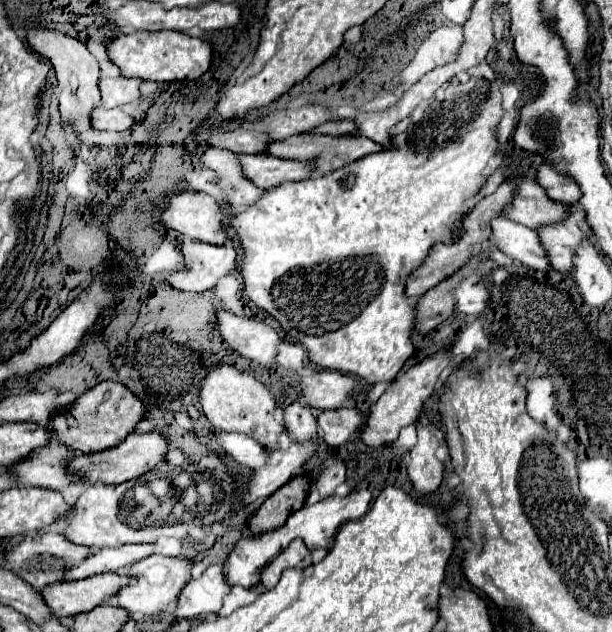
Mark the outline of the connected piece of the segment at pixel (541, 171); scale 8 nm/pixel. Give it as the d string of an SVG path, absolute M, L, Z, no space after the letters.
M542 164L536 168L536 182L546 190L546 194L556 200L556 202L564 202L564 204L574 204L578 202L578 184L562 174L558 174L552 166Z

